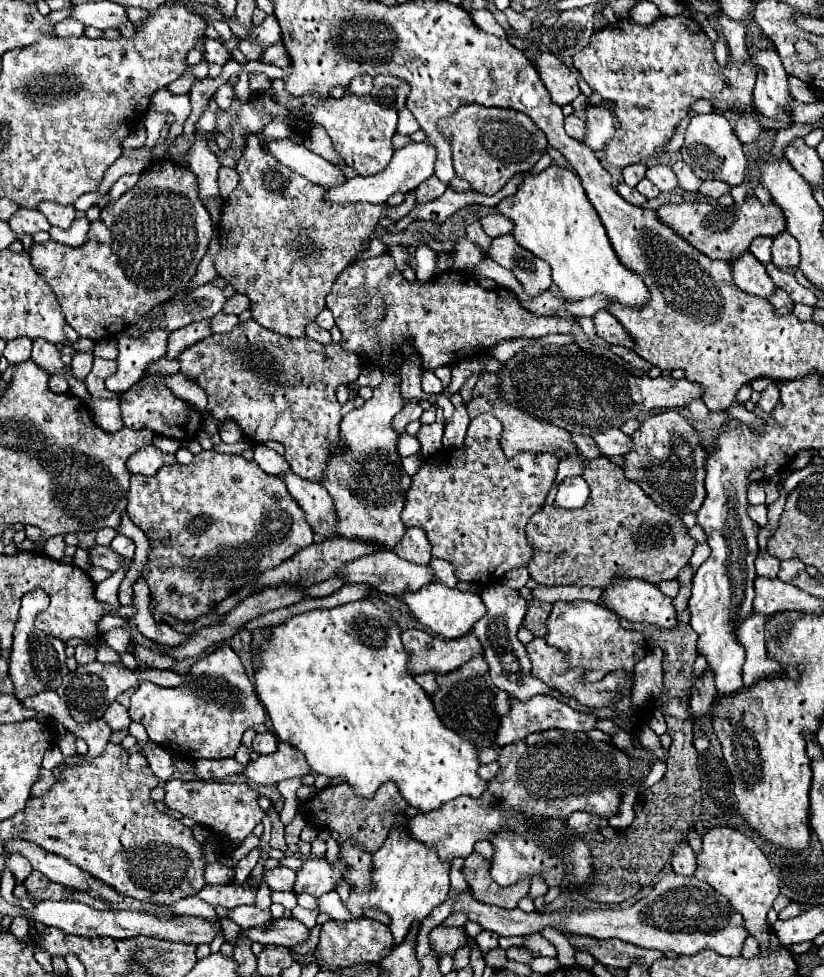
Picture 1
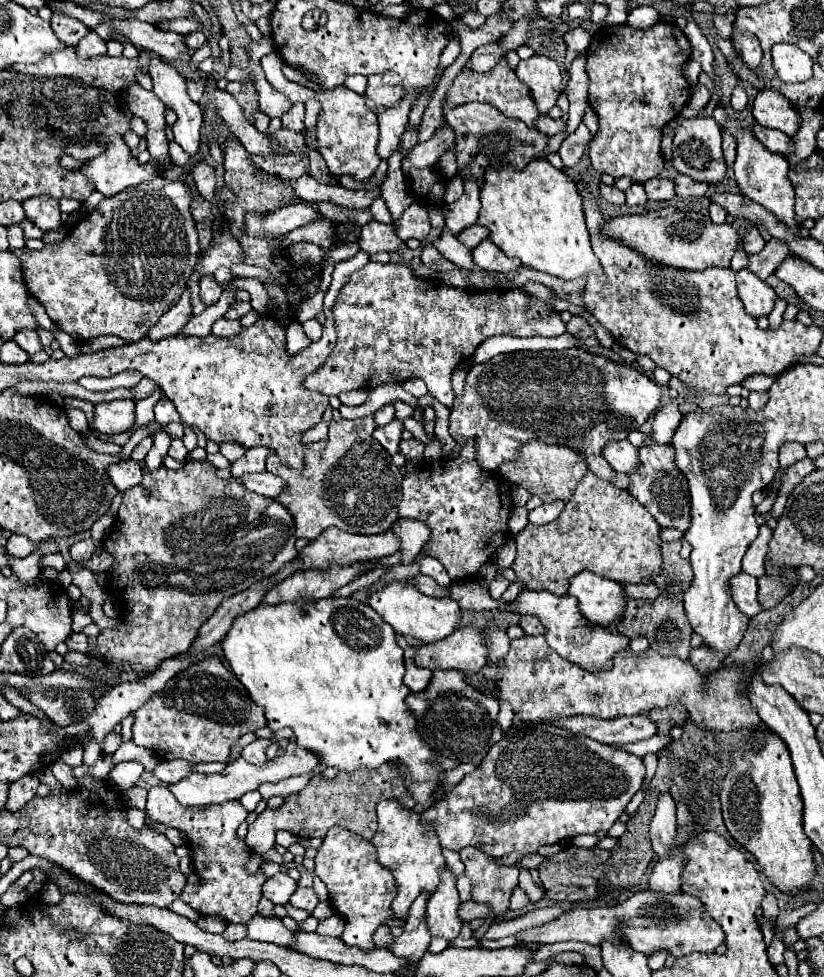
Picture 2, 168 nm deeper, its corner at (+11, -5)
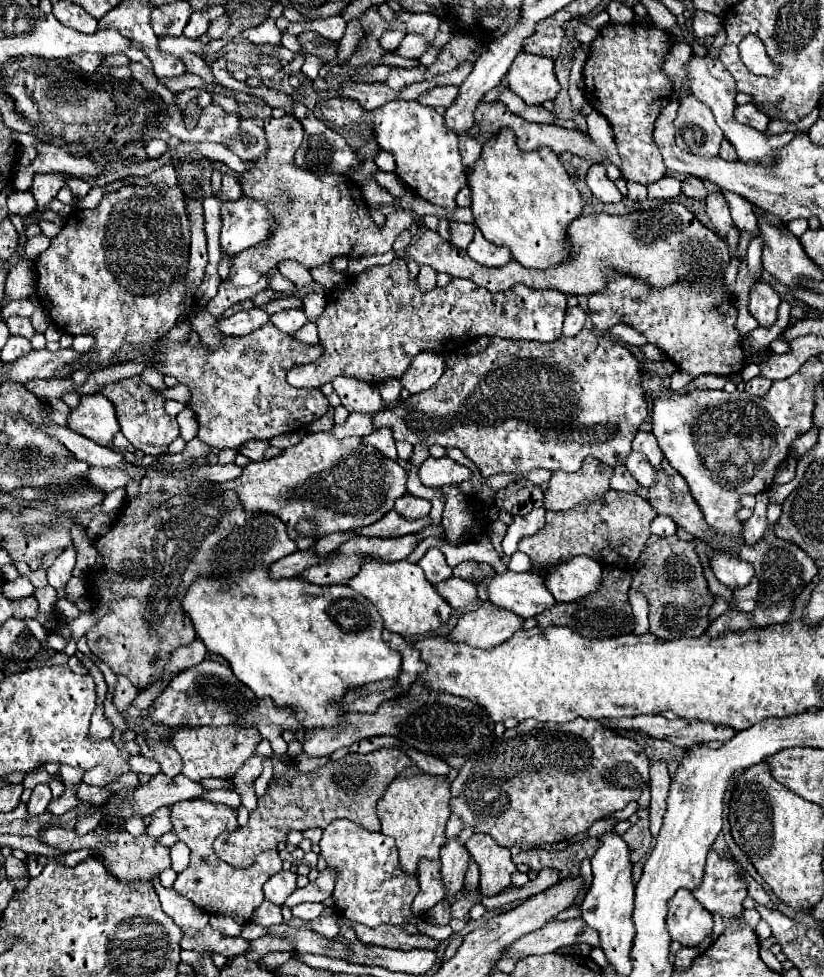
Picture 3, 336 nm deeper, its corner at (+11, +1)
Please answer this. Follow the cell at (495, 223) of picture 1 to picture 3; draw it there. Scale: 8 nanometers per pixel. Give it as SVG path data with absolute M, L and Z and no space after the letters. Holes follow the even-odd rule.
M450 223L450 243L458 249L466 249L474 237L474 225L470 223Z

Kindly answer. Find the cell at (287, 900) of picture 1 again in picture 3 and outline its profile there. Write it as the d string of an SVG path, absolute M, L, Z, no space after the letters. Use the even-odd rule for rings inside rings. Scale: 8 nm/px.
M302 903L302 905L292 907L292 915L294 917L300 917L304 921L312 921L312 919L322 917L324 915L324 909L326 909L324 903Z

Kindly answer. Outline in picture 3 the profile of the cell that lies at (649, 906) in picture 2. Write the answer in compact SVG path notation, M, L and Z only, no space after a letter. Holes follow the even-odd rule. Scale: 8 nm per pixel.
M678 889L676 895L670 899L668 909L668 931L672 941L682 943L684 947L698 947L698 943L712 931L712 913L702 909L696 897L686 891Z

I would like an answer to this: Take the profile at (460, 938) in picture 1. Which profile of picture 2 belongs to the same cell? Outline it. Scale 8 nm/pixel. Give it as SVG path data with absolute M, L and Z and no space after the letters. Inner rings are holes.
M442 869L438 891L428 899L428 907L426 907L426 923L432 937L444 937L446 941L458 937L462 927L456 915L458 905L460 899L456 891L456 877L450 871Z

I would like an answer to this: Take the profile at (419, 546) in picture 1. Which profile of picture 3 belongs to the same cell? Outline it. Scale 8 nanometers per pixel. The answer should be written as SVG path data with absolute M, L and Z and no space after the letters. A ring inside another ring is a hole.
M406 493L406 495L402 495L402 497L396 501L394 511L396 511L398 515L406 517L406 519L420 519L420 517L424 517L426 513L430 513L430 501L418 499L418 497Z

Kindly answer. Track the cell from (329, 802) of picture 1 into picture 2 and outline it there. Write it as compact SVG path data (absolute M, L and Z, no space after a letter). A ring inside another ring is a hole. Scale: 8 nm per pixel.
M382 765L374 771L362 769L356 773L338 773L332 781L324 779L322 775L314 775L300 793L288 795L282 807L274 811L264 809L258 819L248 827L248 835L244 841L252 853L264 853L274 845L274 835L280 829L286 829L300 839L324 839L328 829L334 825L342 825L344 829L370 841L376 833L376 803L380 799L396 799L406 809L414 807L414 801L404 787L402 775L392 765Z

